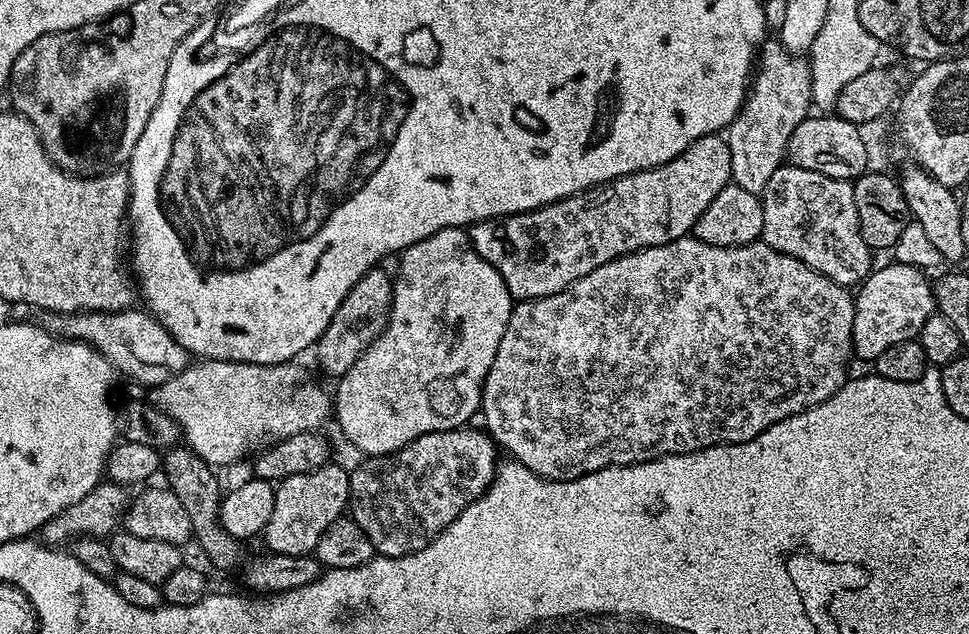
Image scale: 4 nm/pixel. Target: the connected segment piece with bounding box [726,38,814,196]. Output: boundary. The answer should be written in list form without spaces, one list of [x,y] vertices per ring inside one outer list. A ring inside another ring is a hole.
[[[779,39],[771,40],[759,49],[758,67],[751,77],[744,105],[726,129],[731,183],[742,186],[742,190],[750,190],[755,196],[763,194],[774,170],[785,163],[790,134],[808,119],[814,108],[809,61],[803,55],[788,52]]]

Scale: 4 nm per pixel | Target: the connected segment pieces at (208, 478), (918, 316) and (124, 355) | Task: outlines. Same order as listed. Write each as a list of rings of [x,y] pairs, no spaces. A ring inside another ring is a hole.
[[[175,446],[167,449],[162,456],[162,476],[165,476],[167,487],[172,489],[174,494],[178,494],[178,502],[182,502],[182,507],[186,509],[186,514],[190,514],[190,526],[195,543],[200,543],[202,551],[208,555],[208,560],[216,568],[232,568],[240,560],[241,541],[235,540],[228,534],[220,521],[220,502],[222,491],[220,492],[220,480],[215,476],[213,465],[207,464],[198,454],[194,454],[187,446]]]
[[[897,262],[868,273],[868,277],[859,285],[855,293],[856,309],[852,327],[852,350],[855,359],[875,362],[882,350],[903,340],[915,340],[919,337],[926,318],[936,312],[936,299],[932,293],[932,284],[925,273],[912,265]]]
[[[147,310],[126,312],[62,312],[45,315],[43,327],[54,336],[79,340],[98,349],[121,377],[129,376],[140,384],[155,386],[174,378],[188,367],[190,354],[158,323]]]

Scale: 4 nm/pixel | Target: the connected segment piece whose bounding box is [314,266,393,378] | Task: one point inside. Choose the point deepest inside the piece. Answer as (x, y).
(361, 319)

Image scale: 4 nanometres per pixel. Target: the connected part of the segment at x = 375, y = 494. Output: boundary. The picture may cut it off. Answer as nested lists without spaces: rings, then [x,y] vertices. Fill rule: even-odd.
[[[463,426],[450,429],[448,432],[422,434],[417,440],[410,441],[397,452],[385,456],[368,456],[355,469],[351,469],[348,481],[350,494],[348,508],[350,518],[370,538],[373,553],[382,556],[405,556],[422,550],[435,536],[442,534],[474,503],[492,484],[496,477],[498,445],[487,431],[479,427]]]

